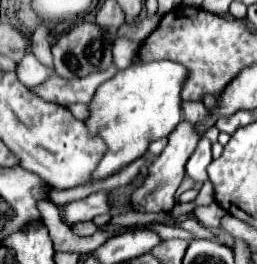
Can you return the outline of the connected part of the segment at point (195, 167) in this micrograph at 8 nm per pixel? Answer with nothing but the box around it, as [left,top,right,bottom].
[186,138,212,182]

